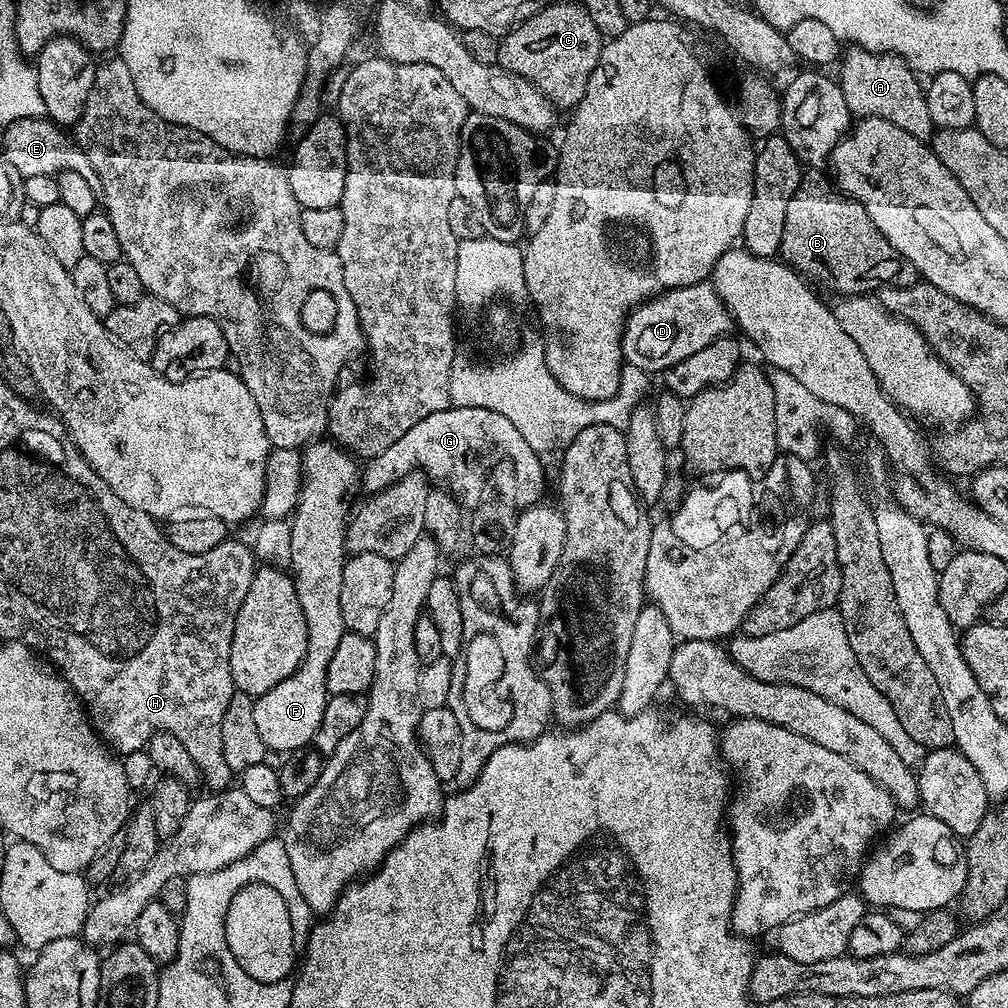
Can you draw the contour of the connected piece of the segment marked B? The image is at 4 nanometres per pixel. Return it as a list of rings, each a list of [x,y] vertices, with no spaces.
[[[808,170],[800,177],[798,190],[794,190],[794,198],[790,198],[790,207],[786,209],[786,226],[782,230],[782,246],[779,250],[783,263],[796,269],[809,281],[817,280],[822,287],[837,292],[835,295],[840,298],[872,294],[889,284],[917,283],[918,273],[915,266],[904,259],[902,254],[898,254],[898,250],[894,250],[890,242],[886,242],[878,226],[870,222],[870,214],[866,214],[863,206],[837,190],[833,181],[825,176],[820,170]]]

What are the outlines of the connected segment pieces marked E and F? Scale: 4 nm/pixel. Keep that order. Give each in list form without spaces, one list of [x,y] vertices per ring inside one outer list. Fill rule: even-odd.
[[[47,118],[14,122],[2,132],[4,136],[3,159],[11,162],[24,176],[50,174],[56,177],[59,172],[77,172],[82,174],[82,178],[86,178],[86,182],[90,182],[90,190],[94,190],[97,194],[102,193],[102,182],[94,166],[90,166],[90,158],[81,150],[75,139],[64,132],[67,131],[63,127],[53,124]]]
[[[324,438],[307,445],[303,449],[302,459],[304,483],[300,485],[300,500],[297,501],[296,510],[290,517],[292,526],[290,575],[298,590],[298,603],[302,606],[302,614],[306,614],[306,654],[298,670],[294,670],[294,674],[290,674],[286,682],[278,682],[274,690],[266,690],[266,694],[257,696],[252,701],[254,727],[258,729],[265,749],[269,753],[280,752],[279,754],[309,747],[315,741],[316,731],[322,722],[322,714],[326,710],[326,702],[330,695],[326,686],[326,670],[330,670],[330,658],[333,657],[338,642],[342,642],[346,631],[342,622],[342,570],[346,559],[344,539],[348,533],[350,519],[348,495],[354,490],[357,491],[361,478],[357,461],[345,449]]]

